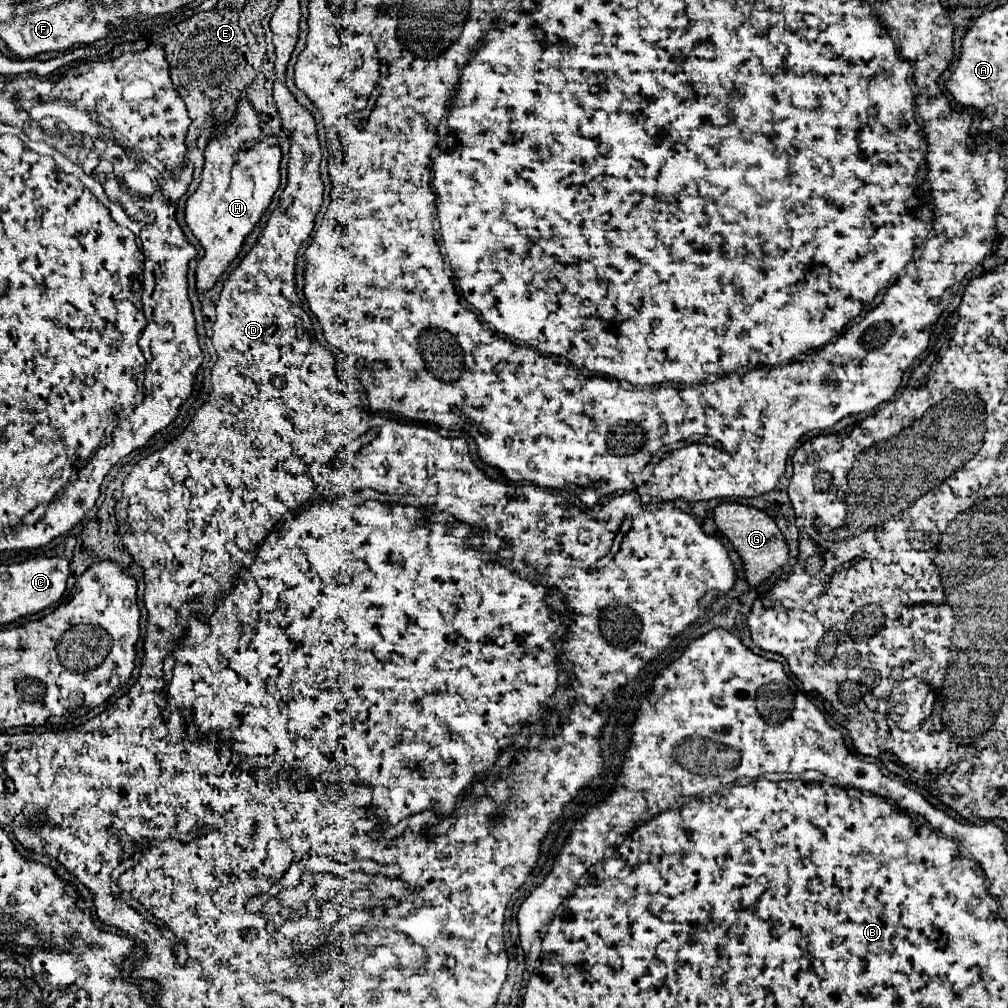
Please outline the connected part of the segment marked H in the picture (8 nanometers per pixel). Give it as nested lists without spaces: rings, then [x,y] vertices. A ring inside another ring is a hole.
[[[240,99],[238,103],[238,117],[242,119],[242,135],[238,133],[240,127],[234,131],[228,131],[216,139],[212,139],[204,151],[204,167],[201,173],[200,185],[194,195],[186,201],[186,223],[204,247],[204,257],[198,261],[196,269],[196,289],[208,291],[218,277],[224,273],[224,269],[234,261],[234,257],[240,253],[244,239],[252,233],[264,211],[268,209],[274,191],[280,185],[280,159],[282,151],[274,143],[274,139],[264,139],[254,145],[248,151],[240,151],[236,155],[236,163],[232,165],[232,151],[238,151],[240,147],[246,147],[248,141],[258,141],[262,137],[256,111],[252,111],[252,105],[248,99]],[[228,167],[230,171],[230,185],[228,185]]]

